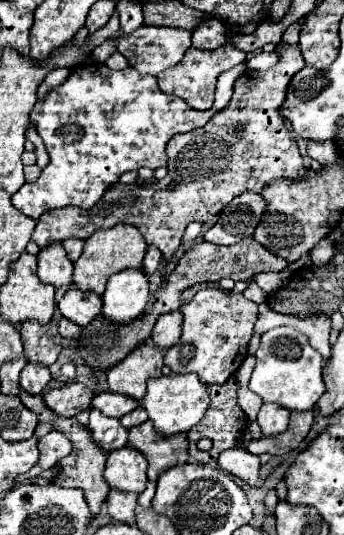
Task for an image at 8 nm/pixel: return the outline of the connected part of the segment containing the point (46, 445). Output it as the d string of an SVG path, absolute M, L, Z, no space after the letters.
M52 430L50 434L46 434L44 438L40 438L38 448L40 448L40 462L28 474L17 476L16 483L21 483L26 479L36 478L44 470L50 470L60 458L64 458L64 456L68 456L72 452L72 442L64 434L60 434L58 430Z

